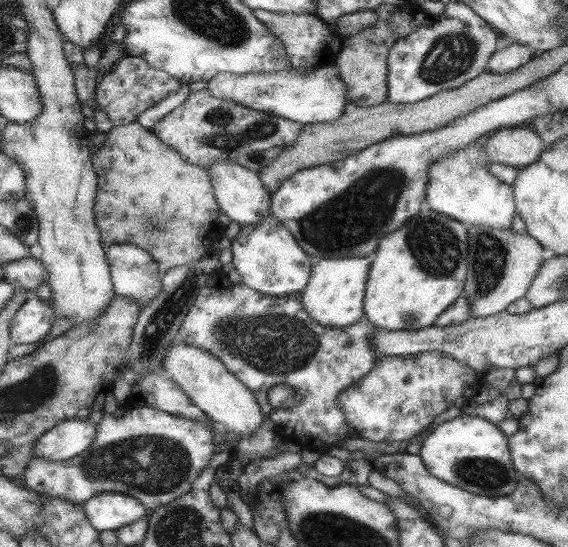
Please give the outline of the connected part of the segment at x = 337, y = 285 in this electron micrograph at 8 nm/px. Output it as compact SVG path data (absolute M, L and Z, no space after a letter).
M371 257L360 258L323 258L312 264L310 278L306 288L299 294L302 306L308 316L332 328L344 328L361 321L364 316L364 295L368 278Z

